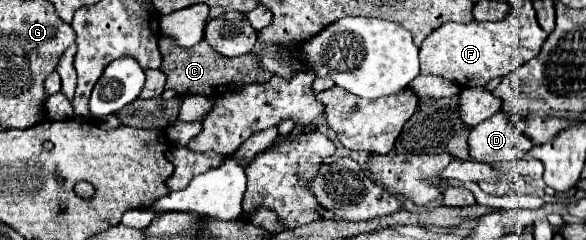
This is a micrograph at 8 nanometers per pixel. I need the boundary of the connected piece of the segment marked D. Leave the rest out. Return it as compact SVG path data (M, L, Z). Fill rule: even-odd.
M498 111L490 119L472 127L468 145L472 159L494 165L522 159L534 143L510 123L510 115L506 111Z

